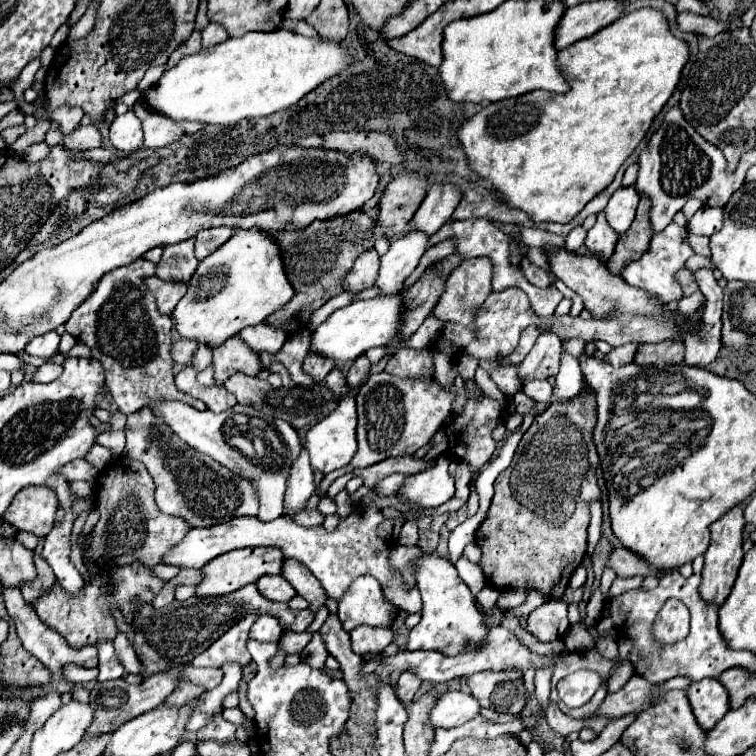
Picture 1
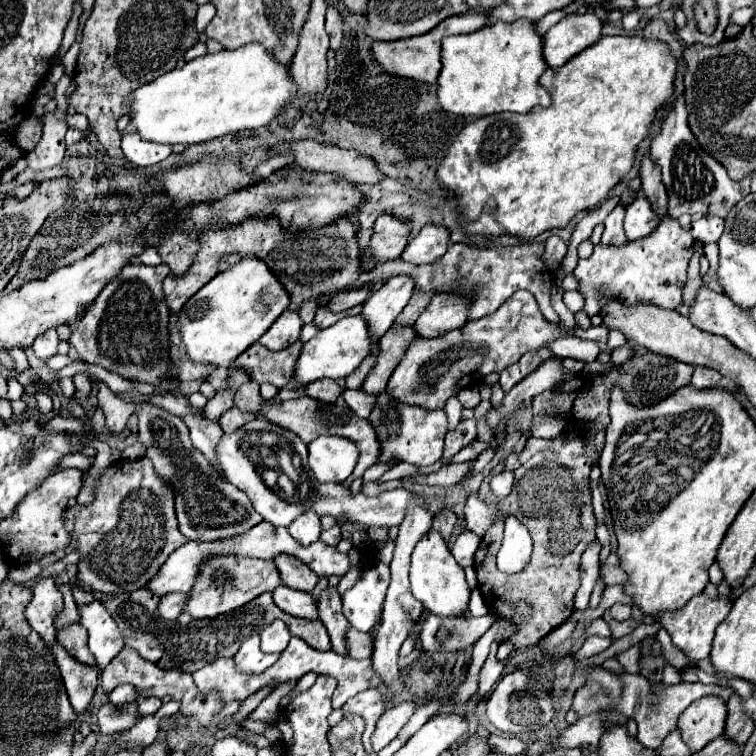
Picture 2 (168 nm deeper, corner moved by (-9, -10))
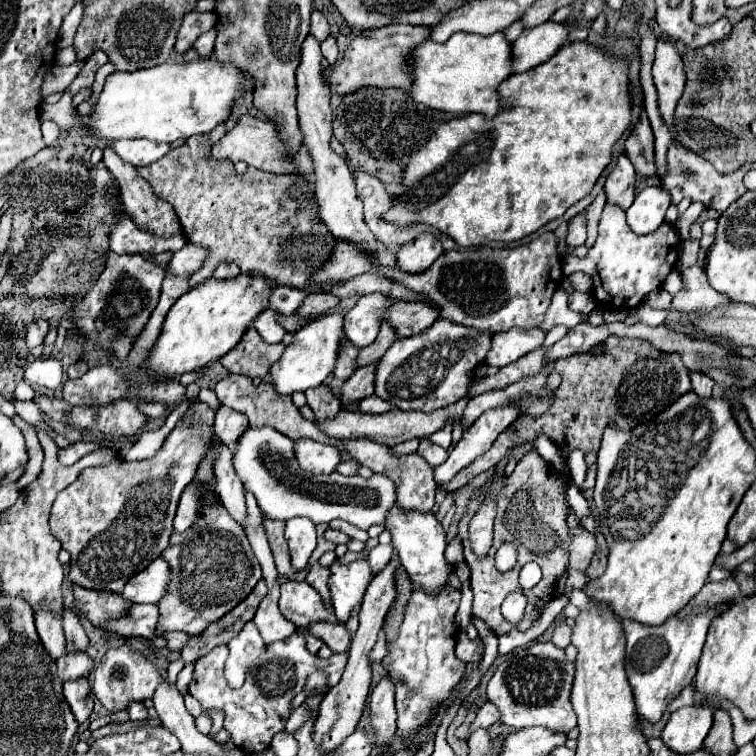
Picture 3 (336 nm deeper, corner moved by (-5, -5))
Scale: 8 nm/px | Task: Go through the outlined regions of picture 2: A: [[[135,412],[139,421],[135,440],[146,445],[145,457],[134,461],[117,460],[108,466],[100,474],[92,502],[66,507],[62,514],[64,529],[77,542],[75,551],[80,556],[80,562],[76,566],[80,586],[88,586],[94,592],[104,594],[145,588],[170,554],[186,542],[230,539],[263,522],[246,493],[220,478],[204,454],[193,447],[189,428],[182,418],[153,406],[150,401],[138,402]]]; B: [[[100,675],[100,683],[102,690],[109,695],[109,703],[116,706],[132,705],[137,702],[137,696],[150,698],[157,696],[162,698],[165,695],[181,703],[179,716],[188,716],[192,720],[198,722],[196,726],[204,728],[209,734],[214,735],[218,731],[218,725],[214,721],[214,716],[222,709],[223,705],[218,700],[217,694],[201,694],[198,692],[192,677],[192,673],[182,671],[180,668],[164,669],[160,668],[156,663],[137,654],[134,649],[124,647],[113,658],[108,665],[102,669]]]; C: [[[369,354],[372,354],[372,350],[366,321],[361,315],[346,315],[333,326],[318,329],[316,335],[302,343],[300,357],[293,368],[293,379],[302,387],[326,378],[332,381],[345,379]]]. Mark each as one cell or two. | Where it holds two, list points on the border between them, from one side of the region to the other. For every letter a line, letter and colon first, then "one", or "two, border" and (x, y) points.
A: two, border (145, 457), (154, 470), (173, 489), (174, 513), (178, 522), (178, 528), (189, 540)
B: two, border (110, 695), (118, 685), (124, 683), (128, 683), (136, 691), (137, 695)
C: one

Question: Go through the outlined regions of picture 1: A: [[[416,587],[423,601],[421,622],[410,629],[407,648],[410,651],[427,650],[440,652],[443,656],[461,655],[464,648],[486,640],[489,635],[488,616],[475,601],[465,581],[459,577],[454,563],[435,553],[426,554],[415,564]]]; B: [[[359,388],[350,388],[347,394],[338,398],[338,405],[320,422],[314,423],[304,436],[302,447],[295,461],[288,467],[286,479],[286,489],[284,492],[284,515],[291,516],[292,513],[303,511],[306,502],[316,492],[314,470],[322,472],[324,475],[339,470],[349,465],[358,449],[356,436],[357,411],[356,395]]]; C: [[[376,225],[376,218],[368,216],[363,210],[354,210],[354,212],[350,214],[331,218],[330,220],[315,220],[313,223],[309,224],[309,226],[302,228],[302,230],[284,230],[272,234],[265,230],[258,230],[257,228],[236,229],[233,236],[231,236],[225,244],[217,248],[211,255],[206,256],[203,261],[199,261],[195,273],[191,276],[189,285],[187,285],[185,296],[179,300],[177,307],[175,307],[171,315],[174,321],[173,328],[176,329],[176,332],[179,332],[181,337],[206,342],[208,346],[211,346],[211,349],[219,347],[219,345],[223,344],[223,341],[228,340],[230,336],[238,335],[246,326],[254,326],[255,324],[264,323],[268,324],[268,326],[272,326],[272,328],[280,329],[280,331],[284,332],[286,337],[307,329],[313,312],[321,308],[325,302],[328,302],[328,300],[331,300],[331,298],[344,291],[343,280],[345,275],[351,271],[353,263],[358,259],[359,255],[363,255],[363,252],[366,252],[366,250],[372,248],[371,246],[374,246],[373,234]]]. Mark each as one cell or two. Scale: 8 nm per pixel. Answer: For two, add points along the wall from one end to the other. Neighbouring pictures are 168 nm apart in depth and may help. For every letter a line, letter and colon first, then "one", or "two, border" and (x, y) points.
A: one
B: two, border (303, 441), (308, 451), (309, 463), (314, 469)
C: two, border (273, 234), (274, 240), (281, 248), (284, 274), (294, 291), (294, 295), (264, 322)

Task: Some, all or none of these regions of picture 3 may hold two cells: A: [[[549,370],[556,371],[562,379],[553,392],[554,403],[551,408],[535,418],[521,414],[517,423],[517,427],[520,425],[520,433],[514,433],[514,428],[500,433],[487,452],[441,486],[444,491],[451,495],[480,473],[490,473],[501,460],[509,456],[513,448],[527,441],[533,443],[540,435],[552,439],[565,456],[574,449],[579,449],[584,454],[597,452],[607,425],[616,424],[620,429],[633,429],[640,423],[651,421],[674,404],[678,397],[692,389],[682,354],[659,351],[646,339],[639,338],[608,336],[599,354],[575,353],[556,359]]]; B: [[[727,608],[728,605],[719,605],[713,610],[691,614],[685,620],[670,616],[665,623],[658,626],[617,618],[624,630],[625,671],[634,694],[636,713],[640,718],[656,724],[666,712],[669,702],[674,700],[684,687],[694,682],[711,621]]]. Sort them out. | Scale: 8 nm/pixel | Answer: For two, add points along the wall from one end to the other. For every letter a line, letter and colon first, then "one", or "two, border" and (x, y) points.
A: one
B: one

